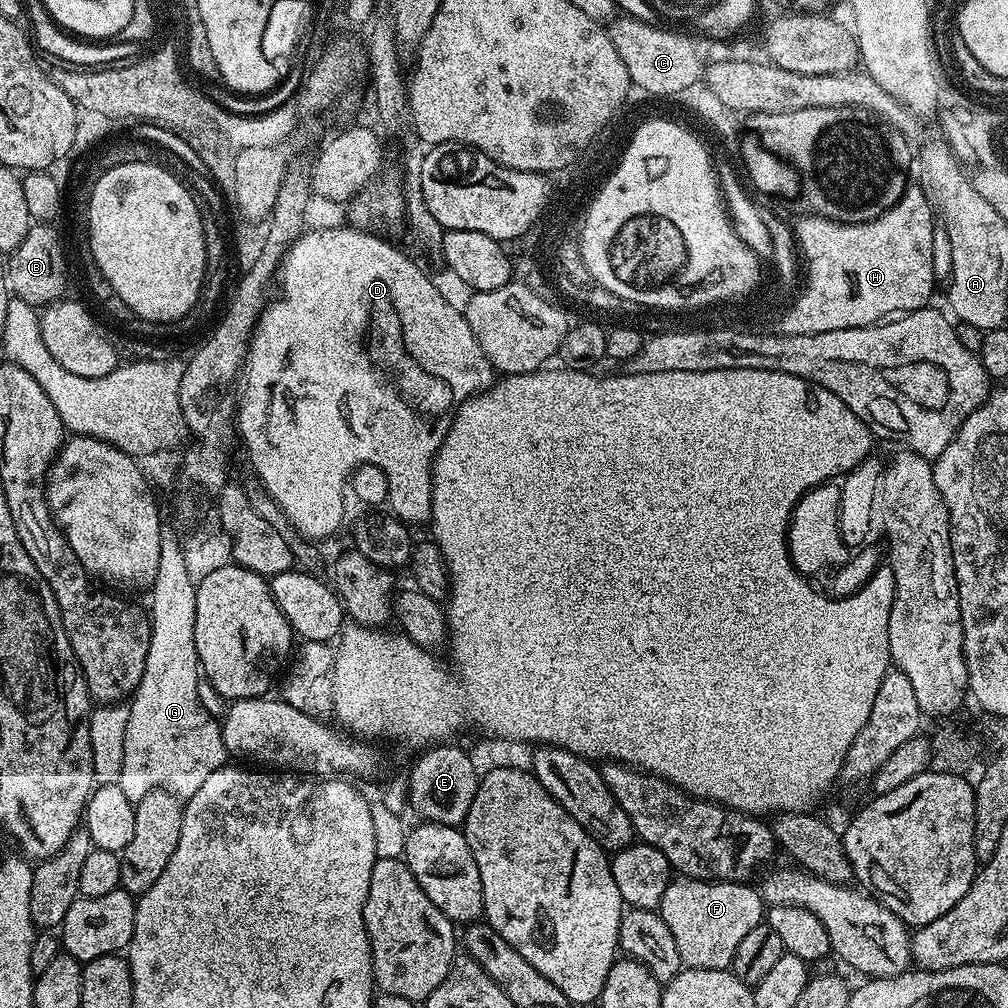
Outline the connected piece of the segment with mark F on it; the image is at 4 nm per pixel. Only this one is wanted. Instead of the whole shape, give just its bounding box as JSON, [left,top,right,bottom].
[659,875,766,970]

